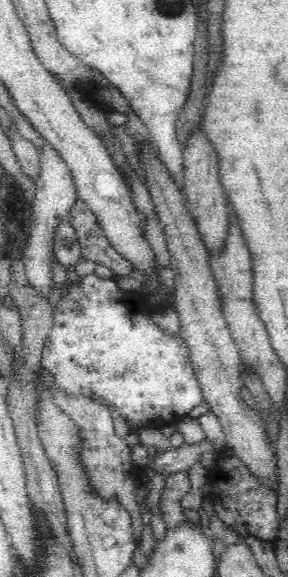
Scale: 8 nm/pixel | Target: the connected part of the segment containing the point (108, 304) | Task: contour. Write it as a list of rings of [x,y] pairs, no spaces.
[[[90,274],[81,278],[78,286],[73,286],[68,279],[65,284],[67,289],[53,310],[53,329],[49,331],[41,357],[41,367],[51,374],[61,392],[73,397],[106,399],[119,411],[125,423],[126,420],[134,423],[135,427],[129,427],[131,431],[148,426],[161,429],[167,423],[175,423],[204,401],[183,337],[168,335],[147,313],[133,310],[131,303],[125,300],[124,290],[117,286],[116,279]]]

